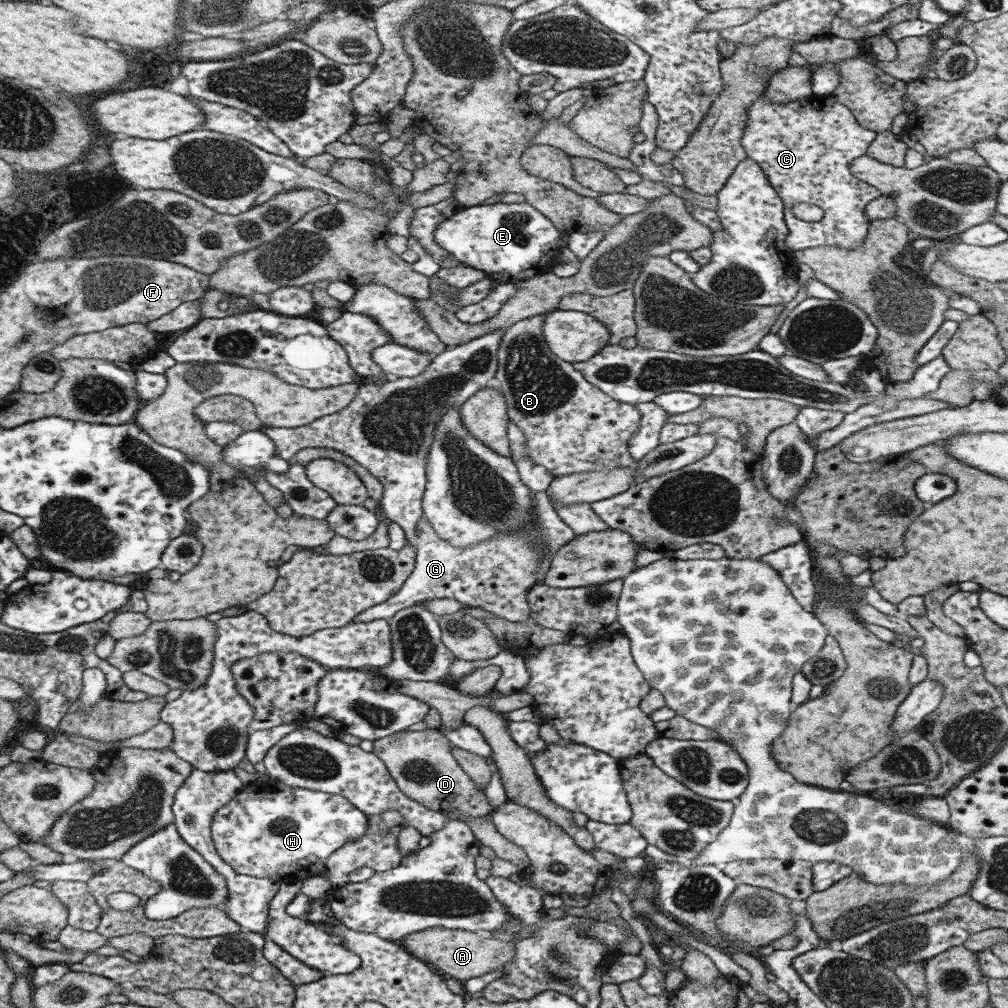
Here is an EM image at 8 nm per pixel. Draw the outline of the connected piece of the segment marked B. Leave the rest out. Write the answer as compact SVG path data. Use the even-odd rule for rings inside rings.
M551 312L530 316L504 330L497 353L495 377L500 380L509 420L524 433L527 455L554 477L576 476L590 471L608 473L612 469L632 465L635 461L628 450L628 443L640 428L641 412L636 405L613 400L601 392L576 371L572 364L550 351L542 330L543 320L548 313Z

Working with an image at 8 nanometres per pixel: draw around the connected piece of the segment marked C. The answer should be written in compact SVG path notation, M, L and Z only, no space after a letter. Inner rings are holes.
M765 90L763 94L757 96L757 99L747 108L747 119L746 126L744 126L744 134L741 138L742 146L744 147L745 153L748 159L752 159L766 175L767 181L775 188L778 196L783 200L784 205L784 218L785 223L788 227L788 236L785 238L785 244L787 247L793 251L801 251L807 248L818 247L818 246L839 246L840 248L845 248L846 250L854 250L857 246L860 246L866 238L870 221L865 215L864 207L871 202L871 200L877 199L881 192L873 187L871 184L865 183L863 180L856 178L850 169L850 164L852 160L858 158L859 156L864 156L866 154L867 148L870 143L876 138L877 133L872 132L872 130L864 129L856 120L855 116L850 112L849 108L846 108L843 104L840 104L831 94L830 95L814 95L811 94L806 98L801 98L800 100L792 100L786 104L778 104L777 102L772 102L767 100L765 96ZM800 203L812 203L819 206L825 213L820 219L820 222L804 222L800 220L799 217L795 215L792 207Z

